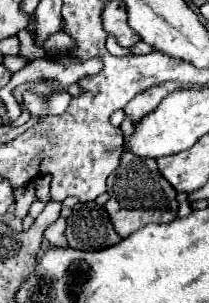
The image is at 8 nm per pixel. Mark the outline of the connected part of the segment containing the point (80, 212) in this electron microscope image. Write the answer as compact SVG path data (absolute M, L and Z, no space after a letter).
M78 202L72 208L66 224L66 238L70 248L84 252L104 250L122 240L114 232L106 210L96 202Z

